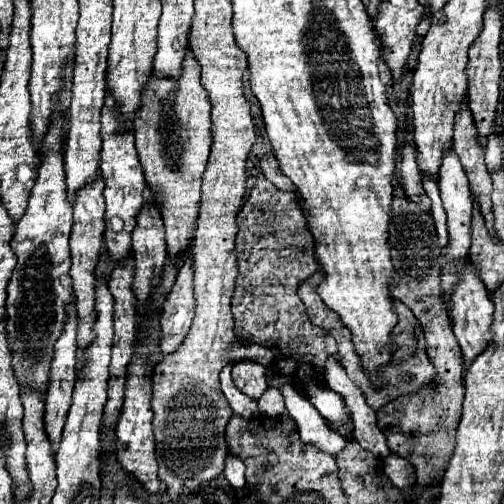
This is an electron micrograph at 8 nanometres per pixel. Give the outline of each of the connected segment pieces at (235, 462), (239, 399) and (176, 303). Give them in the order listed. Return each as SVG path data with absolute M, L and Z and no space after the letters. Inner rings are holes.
M227 454L225 458L225 478L233 488L243 488L245 486L245 464L239 456Z
M227 364L221 374L221 390L229 402L229 406L233 408L235 414L241 414L243 418L255 418L259 416L259 410L257 410L257 402L251 400L247 394L241 394L241 390L237 390L237 386L233 384L231 380L231 364Z
M187 258L185 264L179 268L179 276L175 286L171 288L161 316L161 352L171 354L177 350L177 346L185 340L185 334L189 332L191 320L195 310L195 298L193 298L193 260Z

